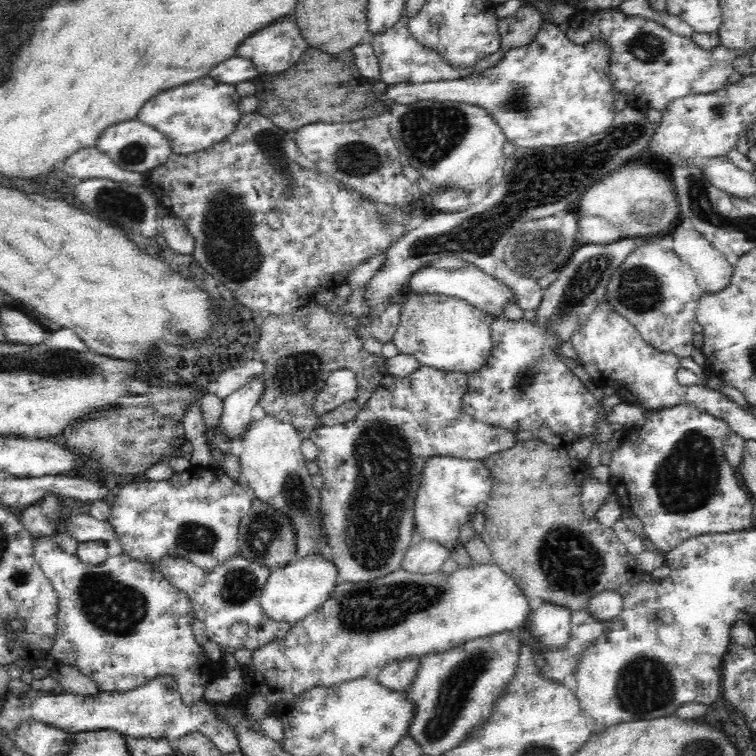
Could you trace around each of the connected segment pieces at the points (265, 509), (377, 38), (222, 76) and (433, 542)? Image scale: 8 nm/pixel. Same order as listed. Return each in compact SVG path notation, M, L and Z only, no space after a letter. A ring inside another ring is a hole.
M244 476L239 477L237 483L240 487L252 492L252 504L239 525L240 554L245 554L249 560L259 561L271 568L287 565L294 560L299 552L298 539L296 539L297 527L291 520L290 514L275 508L266 500L257 498L257 494L250 489L248 481L244 480Z
M402 20L395 28L385 34L371 34L366 42L375 50L381 68L382 82L386 86L408 83L420 84L424 82L440 82L470 77L478 70L478 64L454 64L446 55L434 48L421 44L413 38L406 29L406 20Z
M236 55L215 64L209 76L224 84L236 85L244 81L252 82L259 74L256 65L251 60Z
M422 538L408 547L401 569L434 572L451 556L451 548L436 539Z

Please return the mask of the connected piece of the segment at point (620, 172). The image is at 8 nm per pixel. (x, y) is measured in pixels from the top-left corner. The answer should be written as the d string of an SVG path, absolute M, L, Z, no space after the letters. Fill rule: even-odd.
M628 164L618 168L616 172L604 175L600 182L596 182L584 192L578 202L578 210L582 216L578 216L576 244L606 244L618 240L620 236L646 236L670 230L678 218L678 200L674 194L674 184L666 174L668 172L656 172L642 164Z

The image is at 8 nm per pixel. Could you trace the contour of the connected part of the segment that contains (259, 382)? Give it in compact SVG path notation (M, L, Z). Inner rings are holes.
M263 372L251 374L240 388L223 400L220 429L224 429L224 433L232 433L234 438L239 438L245 431L248 421L252 419L250 412L262 396L264 380L266 377Z

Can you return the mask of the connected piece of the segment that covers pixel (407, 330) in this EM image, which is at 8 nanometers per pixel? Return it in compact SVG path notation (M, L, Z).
M408 292L397 305L400 318L392 341L400 353L416 355L422 365L465 373L488 358L494 320L467 300L440 292Z

